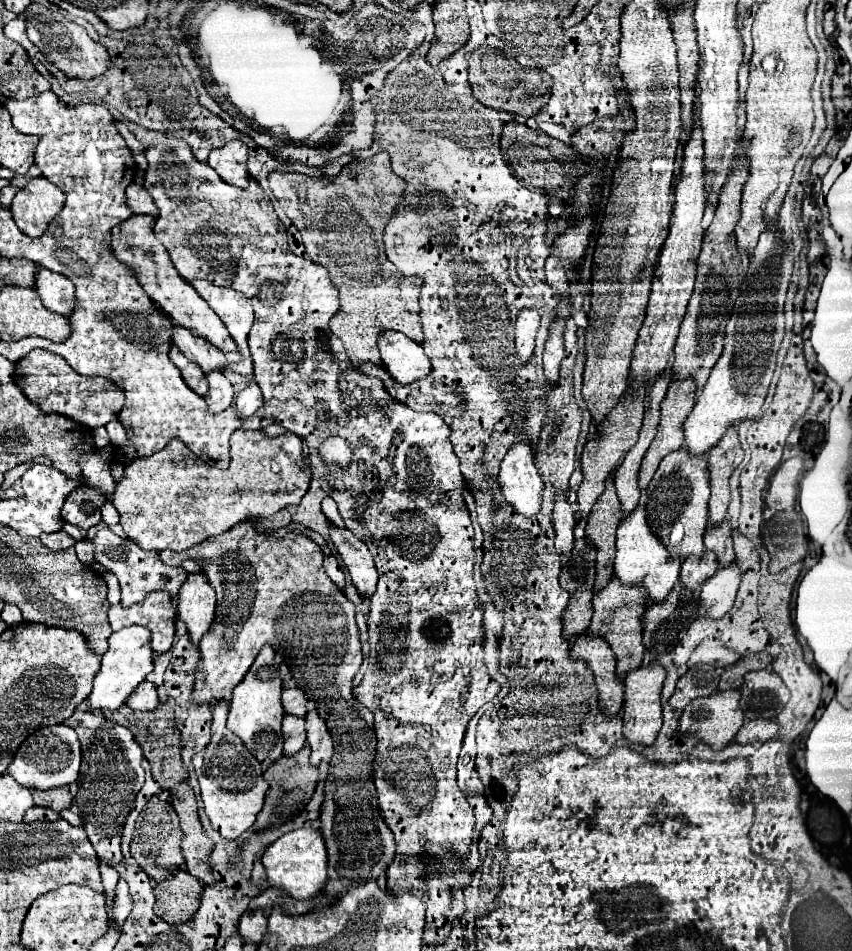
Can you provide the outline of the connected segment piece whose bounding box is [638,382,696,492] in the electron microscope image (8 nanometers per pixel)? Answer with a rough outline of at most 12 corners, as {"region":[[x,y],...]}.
{"region":[[672,382],[658,434],[638,470],[646,490],[660,460],[682,448],[682,424],[696,402],[692,382]]}

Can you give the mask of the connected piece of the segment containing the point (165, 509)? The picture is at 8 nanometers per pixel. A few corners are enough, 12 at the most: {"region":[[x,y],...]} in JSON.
{"region":[[236,430],[226,470],[178,438],[112,496],[142,550],[182,552],[298,504],[302,440]]}

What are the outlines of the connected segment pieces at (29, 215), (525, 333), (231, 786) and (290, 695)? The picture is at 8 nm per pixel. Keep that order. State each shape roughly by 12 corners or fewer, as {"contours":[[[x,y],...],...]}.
{"contours":[[[32,178],[12,200],[18,228],[40,236],[64,206],[62,190]],[[522,310],[516,320],[516,358],[534,352],[540,326],[536,310]],[[216,702],[212,740],[194,756],[204,810],[234,840],[254,824],[268,782],[226,730]],[[302,690],[282,692],[286,714],[298,718],[306,716],[306,704]]]}

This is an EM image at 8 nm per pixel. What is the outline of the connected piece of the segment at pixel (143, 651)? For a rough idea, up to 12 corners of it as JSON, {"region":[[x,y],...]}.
{"region":[[150,632],[108,638],[94,676],[92,712],[120,708],[152,672]]}

